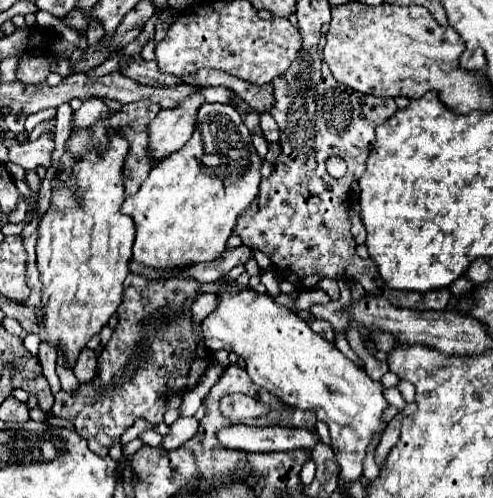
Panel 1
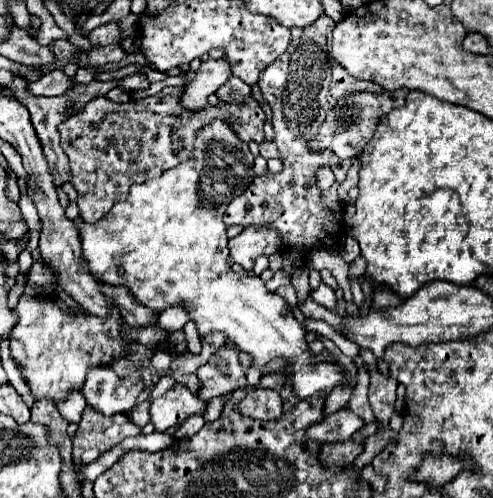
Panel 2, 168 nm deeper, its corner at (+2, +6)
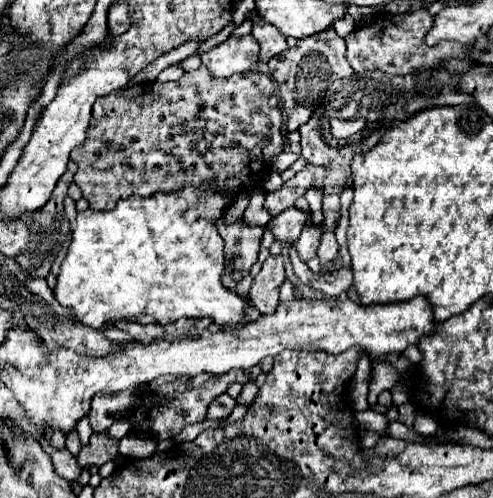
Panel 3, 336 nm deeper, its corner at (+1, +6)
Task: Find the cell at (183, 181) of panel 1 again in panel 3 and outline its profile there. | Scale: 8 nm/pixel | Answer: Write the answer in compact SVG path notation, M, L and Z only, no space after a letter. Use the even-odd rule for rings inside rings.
M185 186L183 190L179 190L177 194L155 194L151 198L141 198L141 196L129 196L121 202L117 202L117 206L109 212L95 212L91 208L87 208L85 212L77 214L75 226L73 226L73 234L71 234L71 244L67 250L67 256L61 264L61 270L57 274L57 286L53 288L53 296L55 300L71 310L71 318L81 322L83 326L93 326L93 328L107 328L119 320L131 320L137 324L171 324L179 318L201 318L201 316L209 316L215 324L219 326L241 326L241 318L243 318L243 308L247 306L247 302L235 294L225 290L225 286L221 284L221 276L223 276L223 240L217 232L217 228L213 226L213 218L223 214L223 208L227 204L229 196L221 196L221 192L213 192L213 188L193 188L193 186Z

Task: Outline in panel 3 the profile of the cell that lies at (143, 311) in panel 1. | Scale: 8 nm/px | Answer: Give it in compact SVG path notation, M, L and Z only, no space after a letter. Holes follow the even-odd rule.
M93 434L89 444L81 448L77 462L79 466L101 466L117 456L117 440L111 440L107 434Z

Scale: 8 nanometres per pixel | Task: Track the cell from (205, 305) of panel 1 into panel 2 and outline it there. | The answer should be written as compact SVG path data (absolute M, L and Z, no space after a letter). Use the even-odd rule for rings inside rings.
M192 320L189 321L183 330L187 341L187 350L192 354L199 354L202 349L202 343L195 323Z

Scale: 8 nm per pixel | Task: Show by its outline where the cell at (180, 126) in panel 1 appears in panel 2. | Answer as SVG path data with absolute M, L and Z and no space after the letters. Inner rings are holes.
M208 60L202 62L196 78L186 84L184 92L180 94L180 106L190 112L198 112L206 106L206 98L218 90L230 78L228 62L226 60Z

